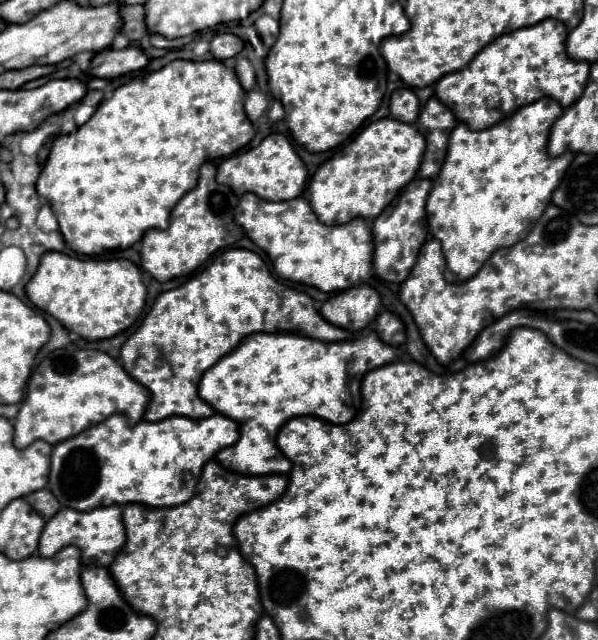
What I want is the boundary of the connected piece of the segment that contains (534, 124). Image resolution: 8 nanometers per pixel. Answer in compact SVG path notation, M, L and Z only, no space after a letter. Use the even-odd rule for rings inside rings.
M545 96L491 128L475 132L461 122L451 132L443 168L427 198L427 222L433 238L443 244L447 282L459 284L475 276L491 252L523 240L551 204L553 190L573 160L571 152L557 158L547 154L549 128L561 112L561 104Z

